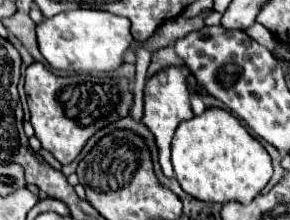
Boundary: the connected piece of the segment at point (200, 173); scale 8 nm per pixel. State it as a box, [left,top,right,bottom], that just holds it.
[171,108,273,204]

